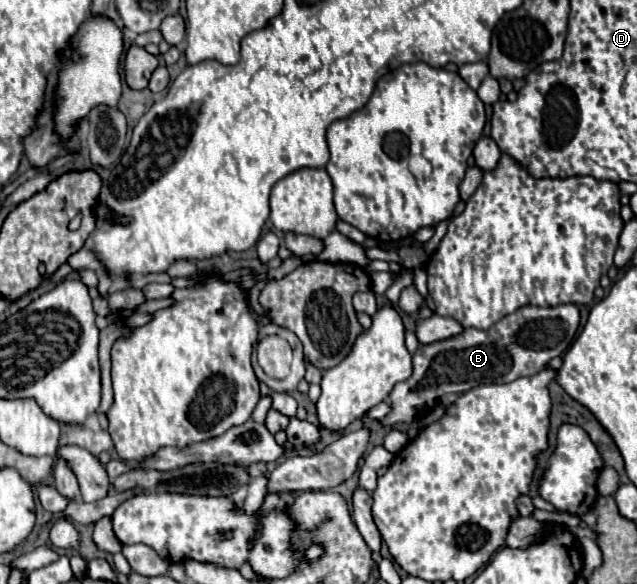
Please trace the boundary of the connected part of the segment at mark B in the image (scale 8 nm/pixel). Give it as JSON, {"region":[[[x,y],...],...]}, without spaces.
{"region":[[[561,304],[555,308],[523,306],[489,330],[467,328],[461,336],[419,346],[413,354],[413,374],[405,382],[399,382],[389,394],[391,412],[381,424],[385,428],[409,426],[415,414],[423,412],[425,406],[431,406],[431,402],[443,394],[463,394],[479,384],[507,384],[521,376],[539,374],[551,358],[561,356],[571,346],[579,320],[579,308],[575,304]]]}

